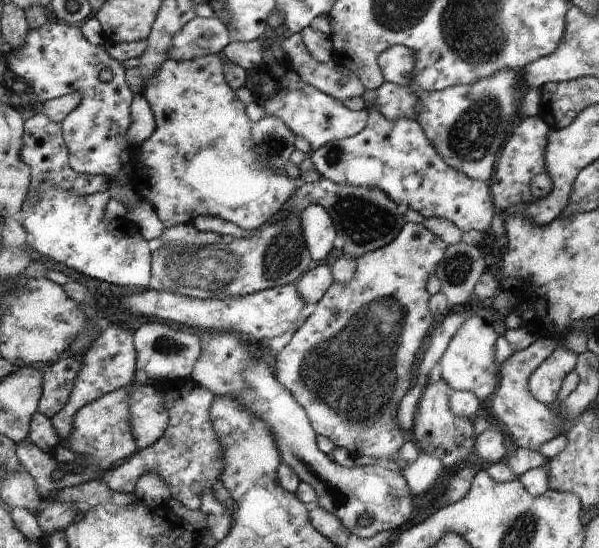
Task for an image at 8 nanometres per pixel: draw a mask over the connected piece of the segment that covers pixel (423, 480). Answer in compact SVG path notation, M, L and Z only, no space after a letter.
M420 454L420 456L400 473L406 479L414 497L433 489L439 478L444 476L443 462L432 455Z

